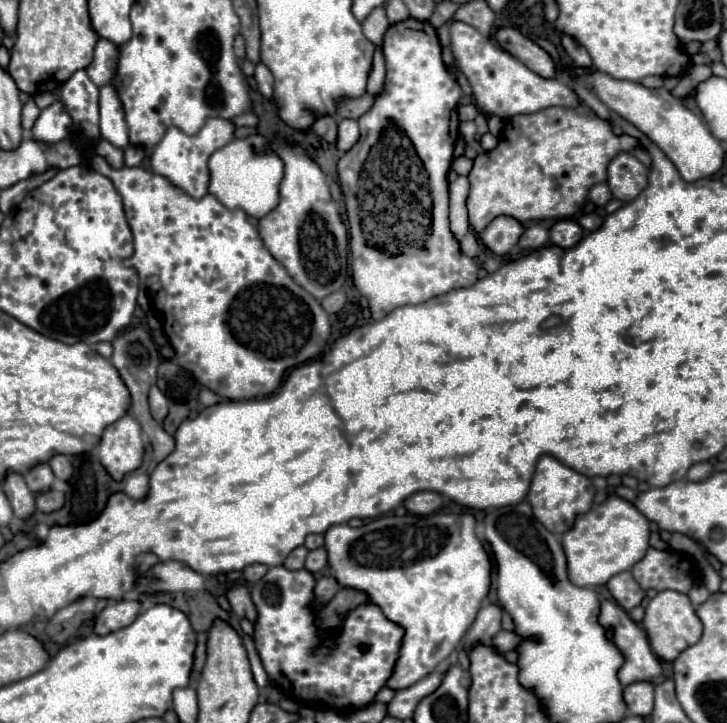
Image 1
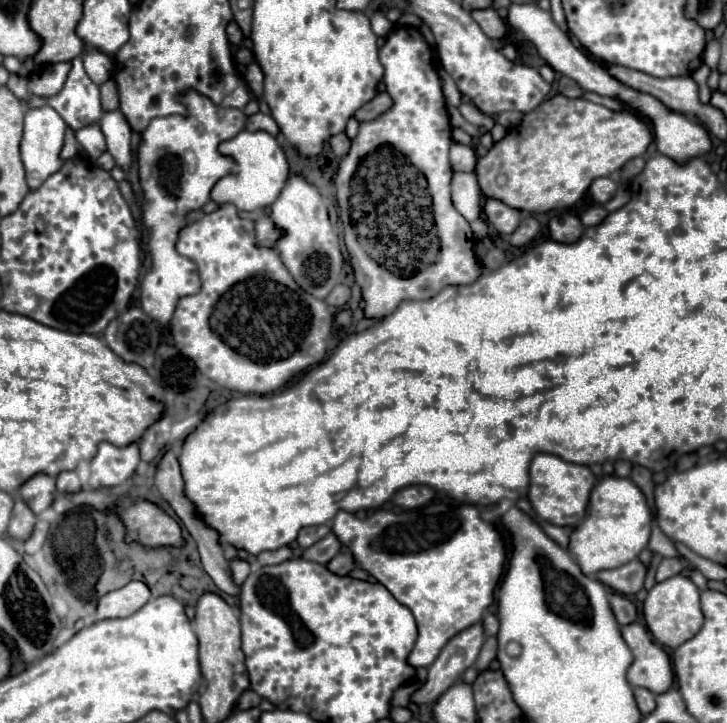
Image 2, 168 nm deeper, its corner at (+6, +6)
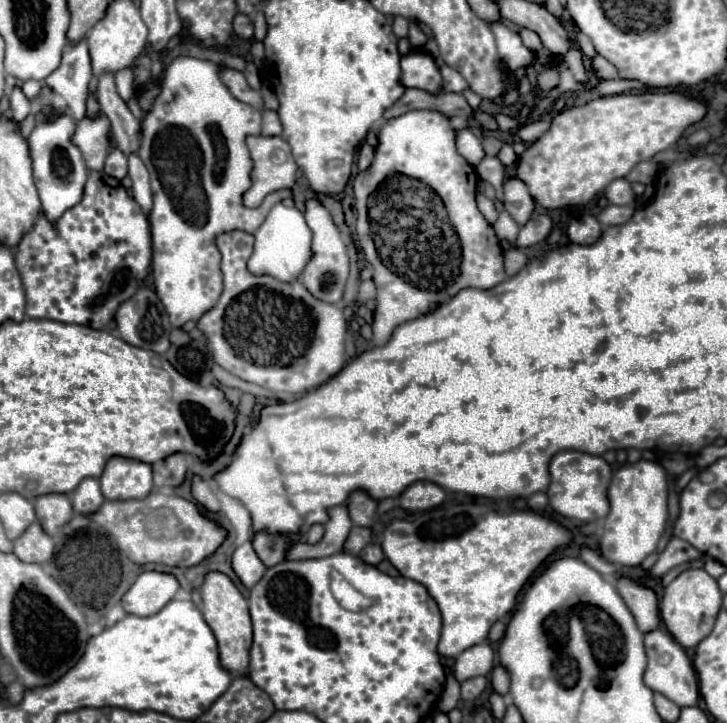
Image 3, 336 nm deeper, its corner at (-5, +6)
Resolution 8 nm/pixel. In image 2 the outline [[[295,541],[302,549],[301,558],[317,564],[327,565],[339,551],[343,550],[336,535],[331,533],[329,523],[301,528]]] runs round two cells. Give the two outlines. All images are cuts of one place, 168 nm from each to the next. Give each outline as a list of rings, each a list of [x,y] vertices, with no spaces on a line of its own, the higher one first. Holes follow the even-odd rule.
[[[329,523],[318,526],[307,526],[299,530],[295,541],[298,542],[297,544],[300,549],[306,549],[316,544],[322,538],[325,538],[329,533],[331,533],[331,525]]]
[[[329,533],[325,538],[316,542],[316,544],[302,549],[301,558],[317,562],[317,564],[327,565],[341,550],[343,550],[343,548],[340,542],[337,541],[336,535]]]

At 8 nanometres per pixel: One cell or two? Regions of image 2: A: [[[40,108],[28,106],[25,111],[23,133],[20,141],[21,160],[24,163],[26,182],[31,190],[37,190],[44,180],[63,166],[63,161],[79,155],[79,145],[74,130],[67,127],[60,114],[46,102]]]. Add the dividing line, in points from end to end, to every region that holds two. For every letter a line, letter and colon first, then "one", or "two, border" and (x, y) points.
A: two, border (67, 127), (58, 155), (62, 161)

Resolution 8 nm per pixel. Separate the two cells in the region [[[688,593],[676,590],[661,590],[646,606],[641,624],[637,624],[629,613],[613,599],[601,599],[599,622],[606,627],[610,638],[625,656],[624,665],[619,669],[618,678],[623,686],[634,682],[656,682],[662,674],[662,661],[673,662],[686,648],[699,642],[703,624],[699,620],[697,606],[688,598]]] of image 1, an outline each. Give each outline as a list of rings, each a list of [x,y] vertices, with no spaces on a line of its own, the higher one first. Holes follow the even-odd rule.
[[[661,590],[646,606],[642,625],[648,641],[661,661],[673,662],[686,648],[699,642],[703,633],[703,624],[699,620],[697,606],[688,598],[688,593],[676,590]]]
[[[601,599],[599,622],[601,626],[608,629],[611,640],[614,641],[619,651],[622,651],[622,655],[625,656],[624,665],[618,672],[618,678],[623,686],[626,687],[626,685],[639,681],[656,682],[656,679],[663,672],[662,661],[658,656],[654,655],[642,625],[632,620],[629,613],[624,611],[613,599]]]

